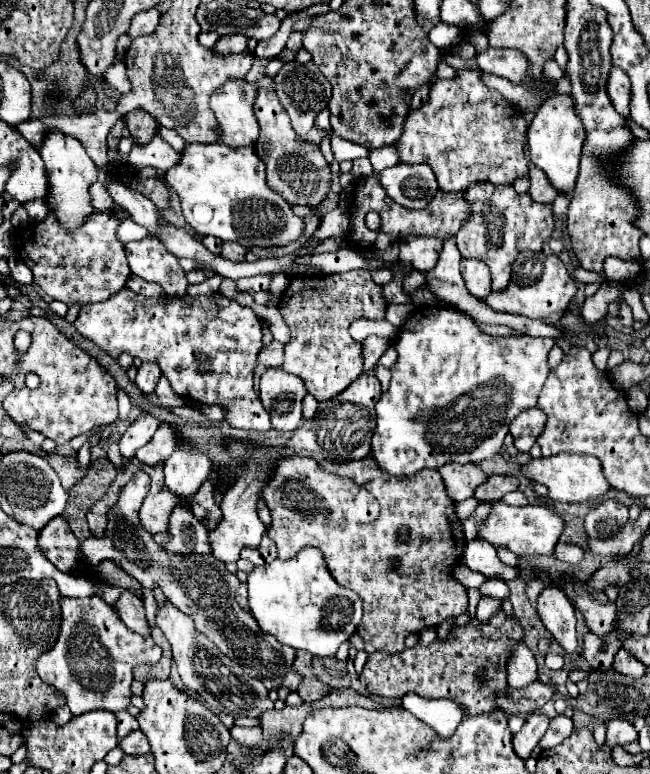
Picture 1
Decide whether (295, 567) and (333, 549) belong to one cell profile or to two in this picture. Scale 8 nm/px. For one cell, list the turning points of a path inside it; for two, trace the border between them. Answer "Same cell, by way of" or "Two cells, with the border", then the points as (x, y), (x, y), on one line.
Two cells, with the border (277, 559), (289, 560), (297, 556), (297, 553), (302, 548), (313, 546), (323, 552), (325, 565), (328, 565), (328, 570), (334, 576), (334, 580)

